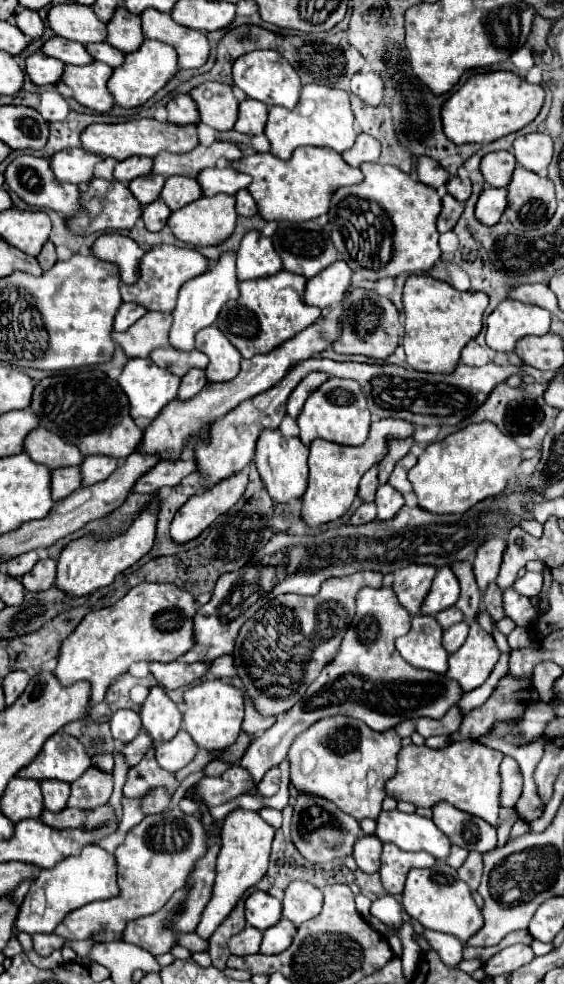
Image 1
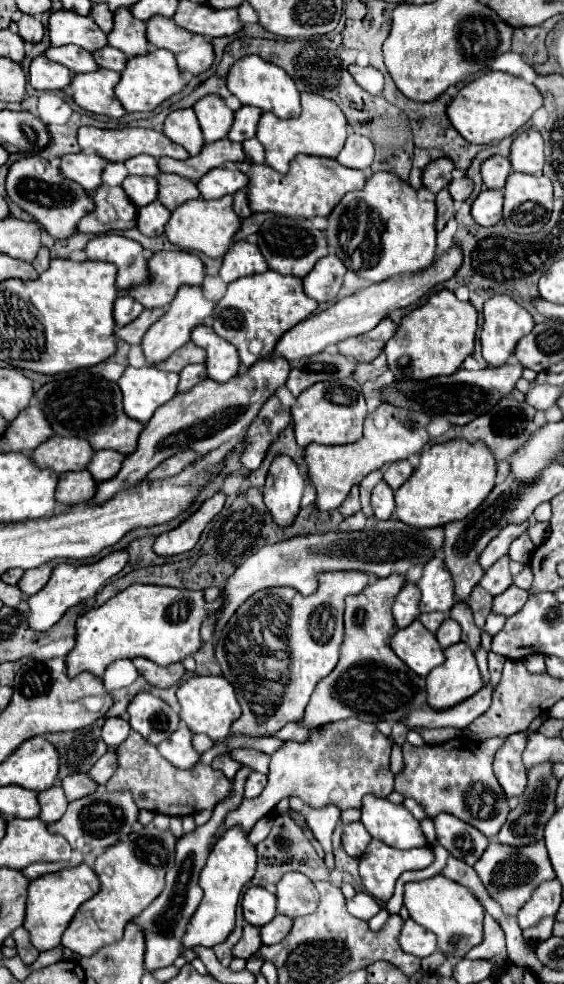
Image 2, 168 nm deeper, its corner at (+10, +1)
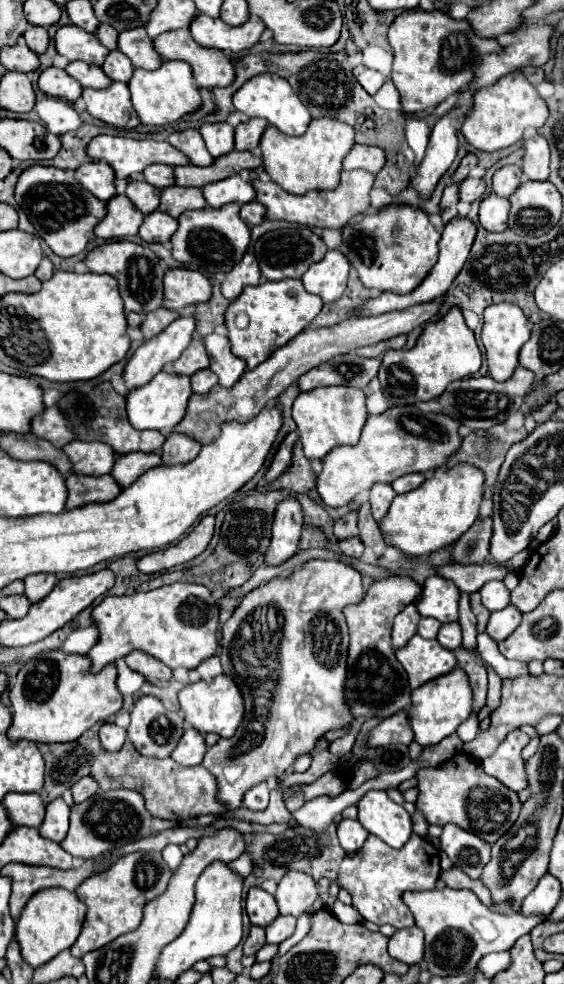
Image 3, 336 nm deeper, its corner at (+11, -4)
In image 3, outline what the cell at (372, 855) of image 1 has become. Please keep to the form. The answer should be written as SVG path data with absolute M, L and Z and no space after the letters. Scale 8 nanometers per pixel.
M342 819L342 823L338 825L338 839L346 853L356 853L368 839L368 833L366 833L366 829L362 829L362 825L358 821Z

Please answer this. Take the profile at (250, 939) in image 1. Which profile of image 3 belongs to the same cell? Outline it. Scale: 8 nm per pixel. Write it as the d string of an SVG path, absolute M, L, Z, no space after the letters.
M252 927L248 939L244 941L244 955L256 955L264 943L264 927Z

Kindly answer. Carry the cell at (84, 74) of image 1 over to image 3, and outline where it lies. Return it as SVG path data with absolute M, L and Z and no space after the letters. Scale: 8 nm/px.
M112 81L108 89L84 89L82 99L86 103L86 111L114 127L134 129L140 119L130 103L130 91L126 83Z

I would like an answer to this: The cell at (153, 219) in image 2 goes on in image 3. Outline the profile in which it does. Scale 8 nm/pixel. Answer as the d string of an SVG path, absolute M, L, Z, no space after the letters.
M152 211L150 215L144 217L144 223L140 225L140 237L146 243L166 243L172 233L176 231L178 221L172 219L168 213L162 211Z

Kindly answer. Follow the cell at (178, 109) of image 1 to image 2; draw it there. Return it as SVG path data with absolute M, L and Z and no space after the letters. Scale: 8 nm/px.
M193 108L171 112L165 120L163 132L175 144L181 144L191 156L197 156L201 152L201 148L205 146L205 140L203 140L203 134L201 134L201 128L199 128Z

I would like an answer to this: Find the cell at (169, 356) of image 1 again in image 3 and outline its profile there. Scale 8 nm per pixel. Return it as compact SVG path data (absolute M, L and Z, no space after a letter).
M194 337L188 349L176 361L164 365L164 371L176 373L176 375L194 375L196 371L206 369L206 367L208 367L208 355L206 355L204 343L202 339Z

